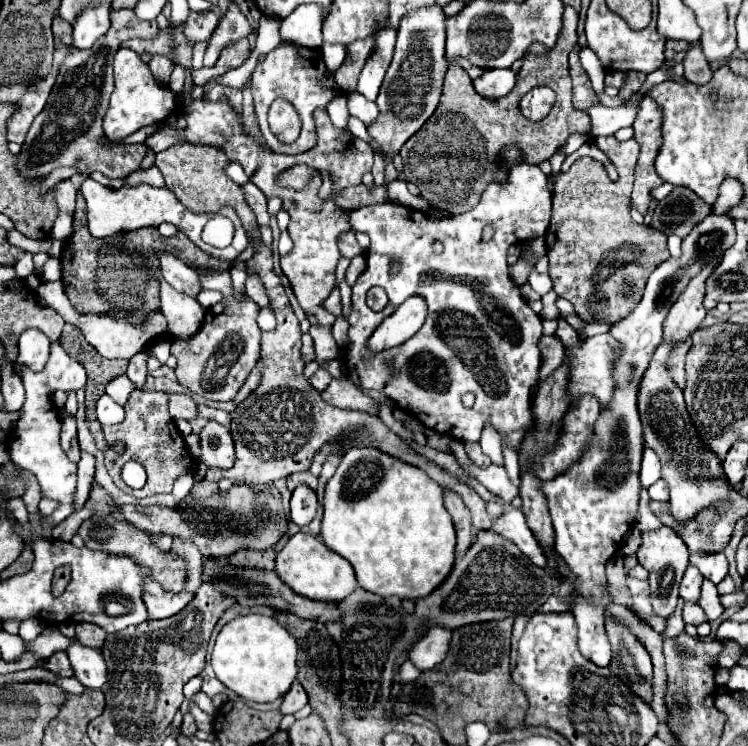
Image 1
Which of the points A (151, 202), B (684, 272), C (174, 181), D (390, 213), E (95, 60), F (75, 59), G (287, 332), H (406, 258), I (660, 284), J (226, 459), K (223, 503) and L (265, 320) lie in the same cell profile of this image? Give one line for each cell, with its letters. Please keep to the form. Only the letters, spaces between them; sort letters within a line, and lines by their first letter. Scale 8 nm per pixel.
A
B I
C
D H
E F
G
J
K
L

